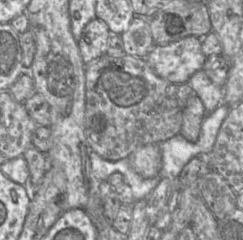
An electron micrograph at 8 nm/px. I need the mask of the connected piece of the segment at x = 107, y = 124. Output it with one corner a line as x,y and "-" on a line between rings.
106,53
84,69
84,134
91,151
117,161
143,145
158,144
180,133
186,103
195,94
187,82
171,83
157,75
145,58
127,54
111,57

